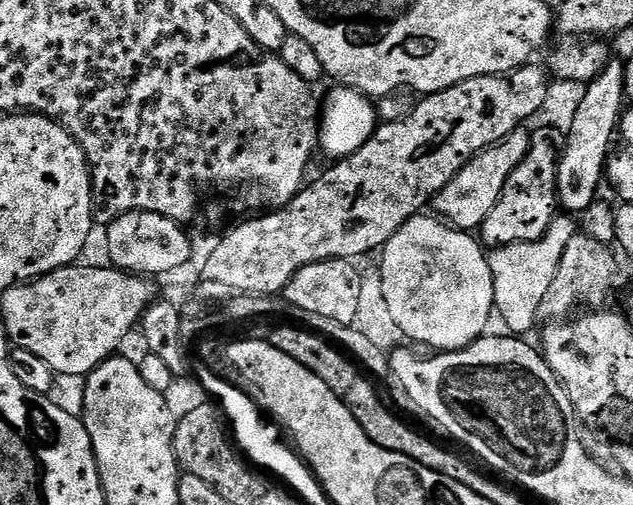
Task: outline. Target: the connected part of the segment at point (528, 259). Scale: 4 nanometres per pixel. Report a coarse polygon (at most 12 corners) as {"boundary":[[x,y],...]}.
{"boundary":[[558,216],[538,240],[488,254],[509,335],[538,326],[541,301],[578,232]]}

